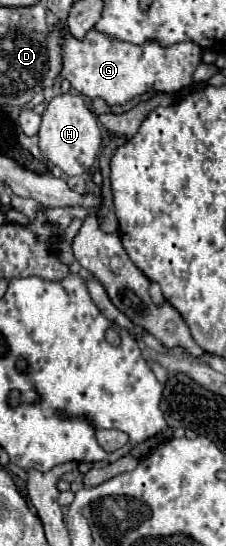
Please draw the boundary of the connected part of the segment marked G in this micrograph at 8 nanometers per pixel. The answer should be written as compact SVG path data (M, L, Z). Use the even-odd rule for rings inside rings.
M91 29L87 33L85 41L65 37L61 77L71 83L73 91L77 91L85 97L103 97L109 105L121 105L121 103L127 103L133 97L139 97L149 91L163 91L163 93L171 93L171 95L183 91L185 87L189 87L193 83L193 73L195 73L197 65L201 65L201 47L197 47L193 43L181 43L181 45L171 45L171 47L159 47L157 43L145 43L143 47L139 47L139 45L129 45L123 41L109 41L105 35Z

